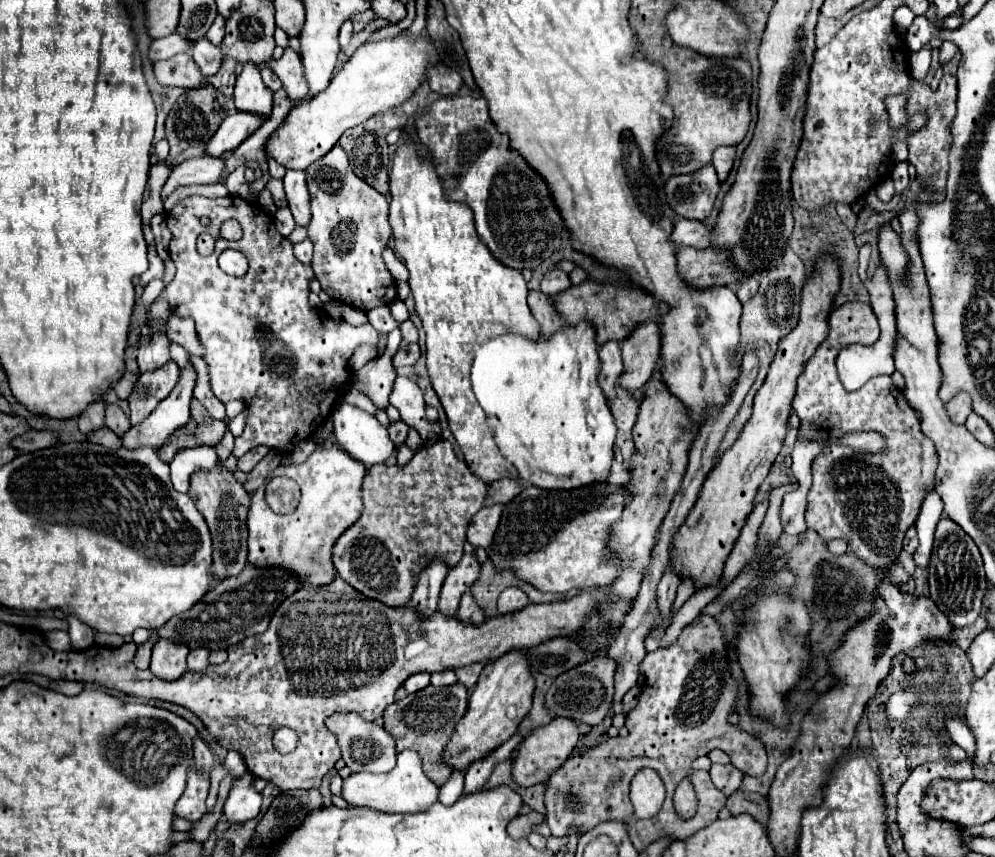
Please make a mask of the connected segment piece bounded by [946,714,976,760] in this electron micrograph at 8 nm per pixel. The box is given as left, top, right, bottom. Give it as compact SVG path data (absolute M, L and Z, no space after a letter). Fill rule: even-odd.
M948 714L948 722L946 722L946 728L950 732L950 738L954 744L958 744L960 748L966 750L968 758L972 760L972 754L976 752L976 746L974 746L974 736L966 724L966 720L962 716L952 716Z

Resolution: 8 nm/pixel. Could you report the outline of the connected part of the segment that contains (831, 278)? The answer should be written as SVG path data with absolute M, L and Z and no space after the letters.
M820 260L816 264L814 274L808 278L802 290L798 326L786 338L780 340L778 352L770 364L768 376L762 388L756 392L754 408L748 424L740 432L734 446L720 456L718 464L708 474L692 512L688 514L680 530L674 534L670 554L672 554L672 566L680 572L680 576L690 576L700 586L716 584L718 578L722 576L724 562L732 552L736 538L740 536L746 516L752 512L756 490L766 478L774 458L782 448L782 442L786 436L786 424L792 408L792 398L796 394L796 378L800 376L804 362L814 354L816 346L824 340L824 334L828 334L826 320L828 320L828 314L832 312L832 300L838 288L840 288L838 262Z

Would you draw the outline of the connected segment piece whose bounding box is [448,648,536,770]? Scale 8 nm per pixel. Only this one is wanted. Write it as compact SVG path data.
M510 650L504 656L488 662L484 666L478 684L468 702L468 714L464 714L460 726L456 726L456 734L452 734L452 742L448 744L448 762L452 768L468 768L468 764L484 758L488 752L504 744L510 736L516 734L518 724L530 712L532 696L536 682L530 674L530 664L526 650Z

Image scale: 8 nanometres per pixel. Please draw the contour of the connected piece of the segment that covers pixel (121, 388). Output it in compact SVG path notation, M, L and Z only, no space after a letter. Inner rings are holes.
M126 358L126 370L124 370L122 378L118 382L114 382L114 386L112 386L112 390L116 392L116 396L122 398L122 400L126 400L128 394L132 392L132 386L134 386L134 382L136 382L138 376L140 376L140 372L138 372L136 360L134 358Z

